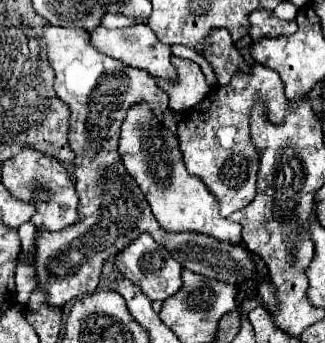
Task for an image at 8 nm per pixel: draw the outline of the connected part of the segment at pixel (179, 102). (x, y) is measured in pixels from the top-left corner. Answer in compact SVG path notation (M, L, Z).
M171 57L171 61L179 73L179 81L169 83L163 79L157 79L157 83L161 85L163 91L167 91L169 107L173 111L189 111L191 107L195 107L207 97L209 85L197 63L181 57Z

